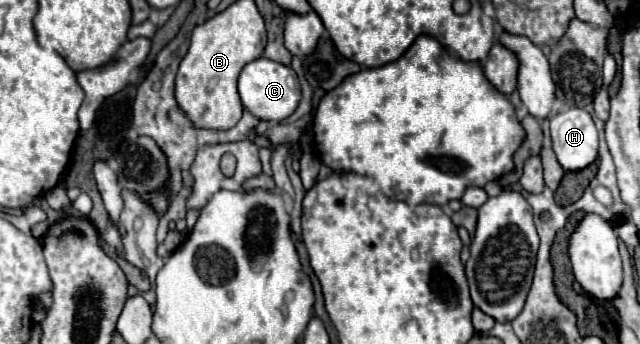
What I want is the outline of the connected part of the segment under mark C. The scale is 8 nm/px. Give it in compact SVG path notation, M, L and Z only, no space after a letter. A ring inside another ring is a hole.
M258 58L244 66L244 70L240 72L240 78L238 78L238 92L240 92L244 108L252 116L266 120L266 122L270 122L270 120L282 122L296 110L296 106L300 102L300 84L298 84L294 70L290 66L278 64L268 58Z

